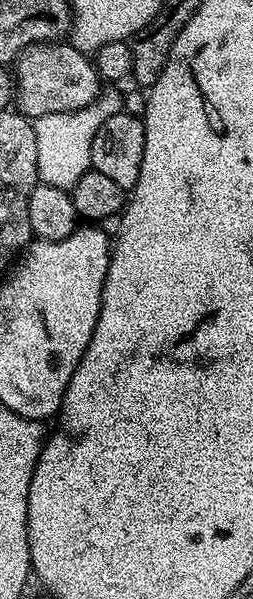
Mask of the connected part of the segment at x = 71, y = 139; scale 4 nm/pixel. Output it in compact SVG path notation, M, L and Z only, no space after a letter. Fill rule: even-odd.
M104 90L96 101L77 112L46 114L35 117L36 141L38 142L38 174L40 180L50 186L71 190L82 174L90 171L90 142L98 134L98 126L114 114L122 111L120 96L116 90Z

